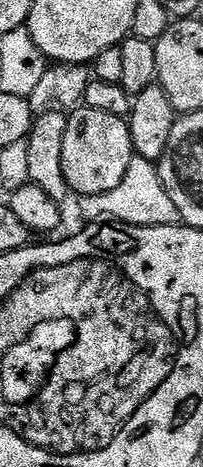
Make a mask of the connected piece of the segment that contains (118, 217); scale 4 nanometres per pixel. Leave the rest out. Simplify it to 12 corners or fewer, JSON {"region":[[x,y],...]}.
{"region":[[135,155],[124,179],[80,200],[90,223],[183,224],[153,161]]}

